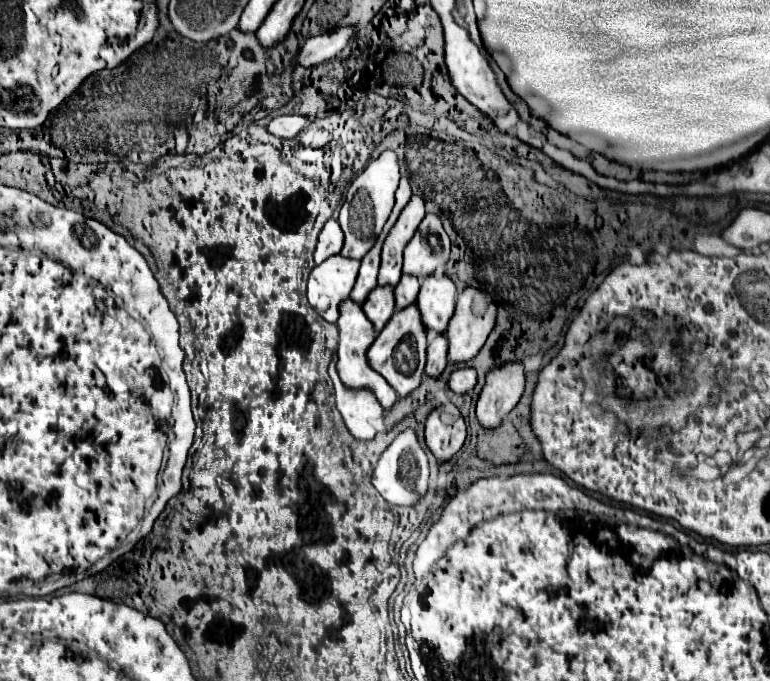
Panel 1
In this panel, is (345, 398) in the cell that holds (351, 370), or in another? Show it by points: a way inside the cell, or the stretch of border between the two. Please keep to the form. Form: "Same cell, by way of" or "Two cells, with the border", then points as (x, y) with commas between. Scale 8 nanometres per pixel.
Two cells, with the border (336, 351), (336, 368), (340, 375), (341, 383), (345, 387), (353, 388), (354, 390), (369, 388), (369, 391), (376, 395), (381, 407), (385, 409)

